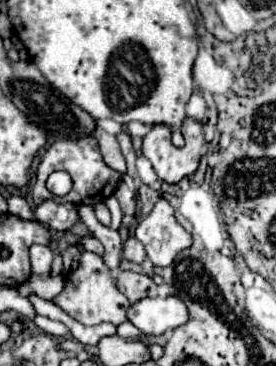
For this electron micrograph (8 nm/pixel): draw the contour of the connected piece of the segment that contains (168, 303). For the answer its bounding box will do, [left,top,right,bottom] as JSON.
[128,297,188,335]

